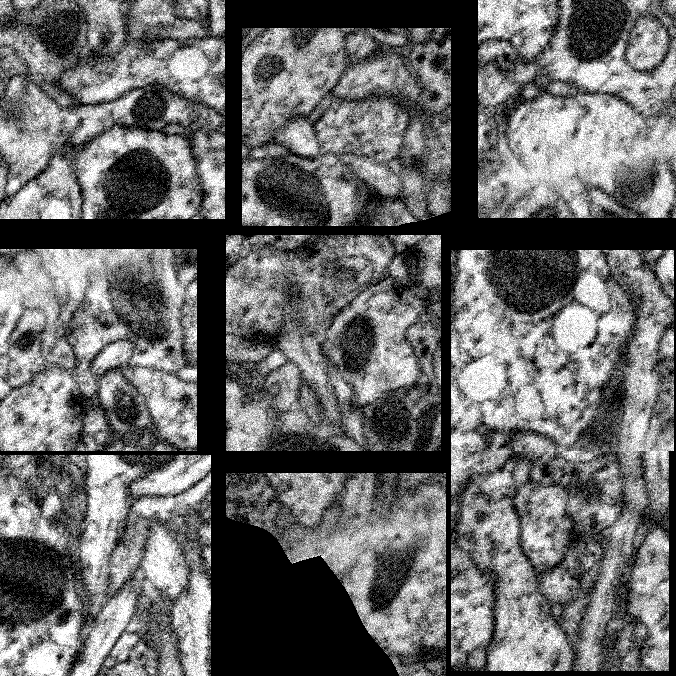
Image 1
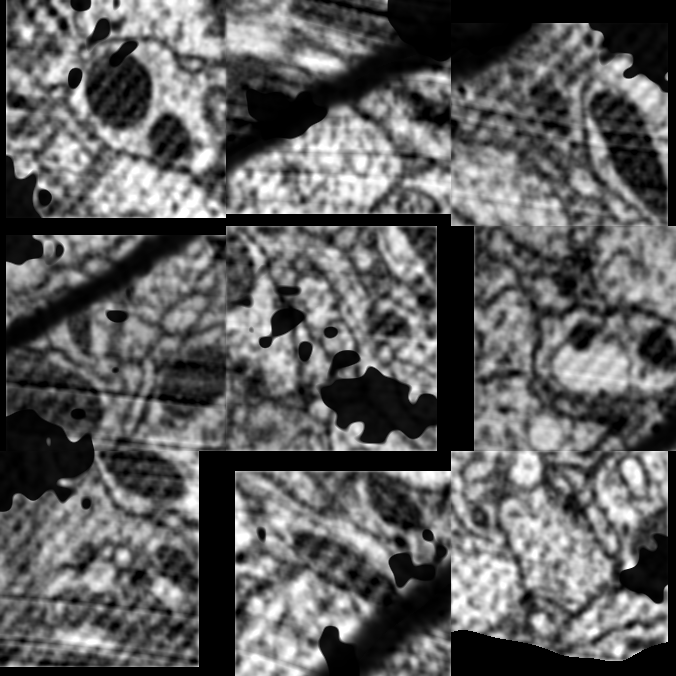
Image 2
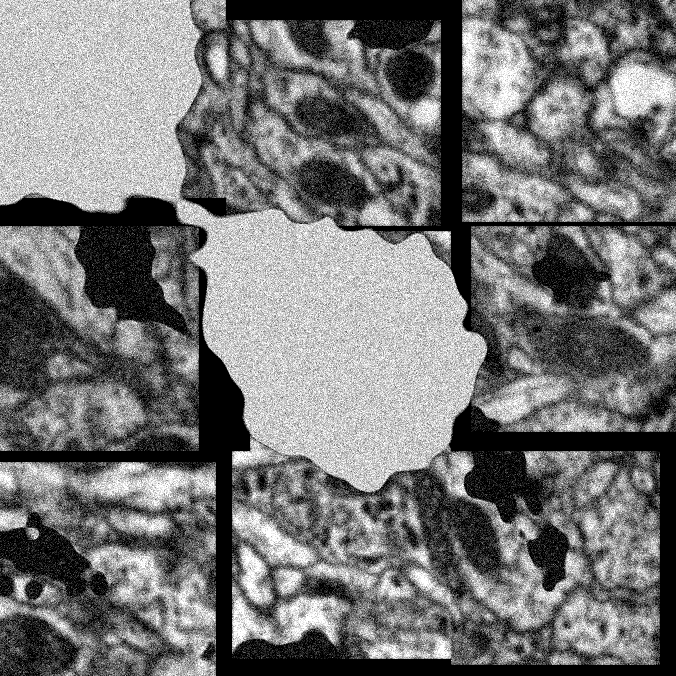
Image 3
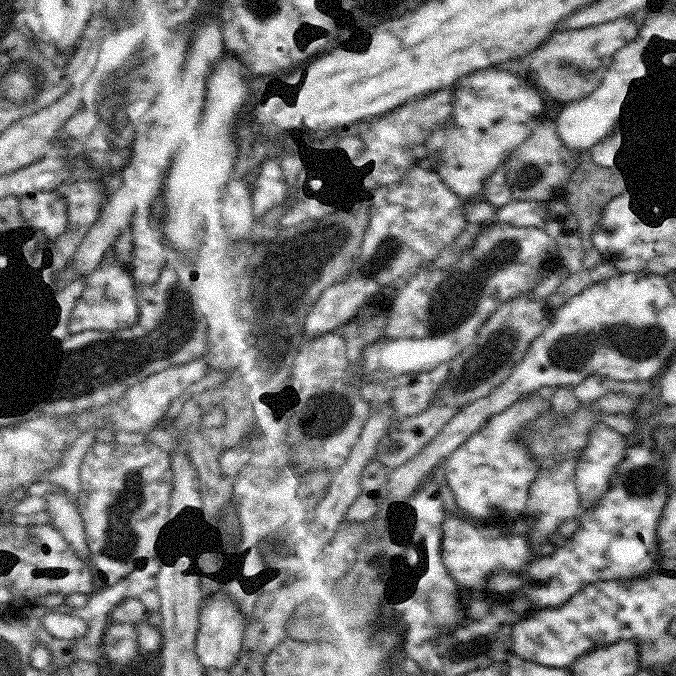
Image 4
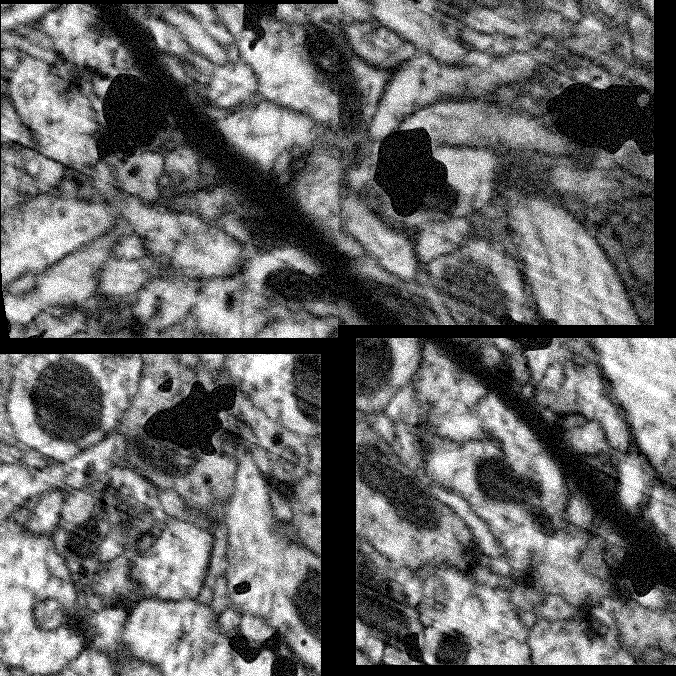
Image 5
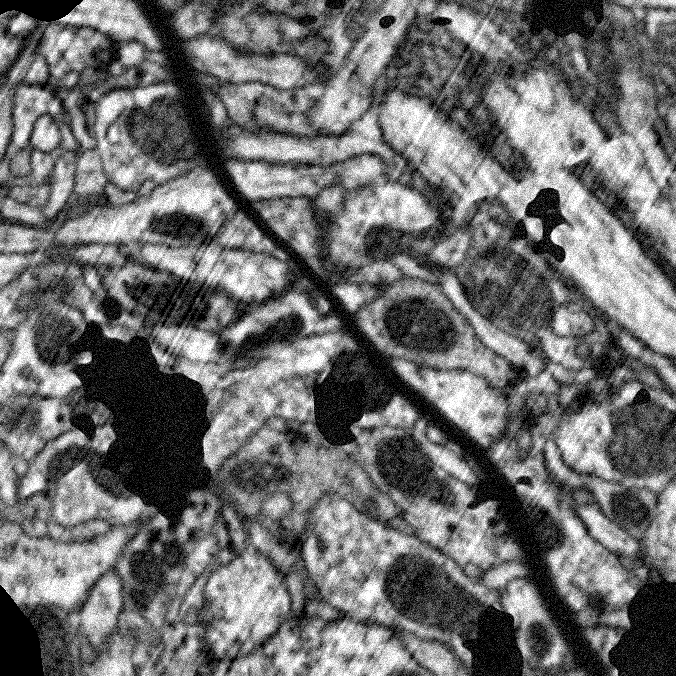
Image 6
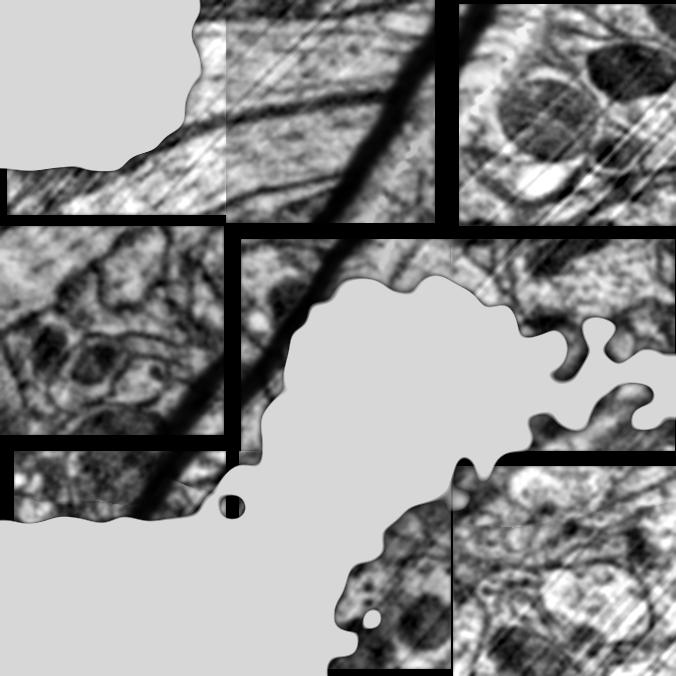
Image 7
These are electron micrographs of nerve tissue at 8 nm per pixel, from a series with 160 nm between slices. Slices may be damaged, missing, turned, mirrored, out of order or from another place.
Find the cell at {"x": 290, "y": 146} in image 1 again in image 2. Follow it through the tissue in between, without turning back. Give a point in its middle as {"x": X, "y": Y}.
{"x": 135, "y": 336}

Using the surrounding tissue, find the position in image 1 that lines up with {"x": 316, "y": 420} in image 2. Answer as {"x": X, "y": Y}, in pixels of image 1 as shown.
{"x": 382, "y": 268}

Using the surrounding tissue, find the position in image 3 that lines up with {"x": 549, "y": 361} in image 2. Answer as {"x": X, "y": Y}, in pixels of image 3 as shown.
{"x": 611, "y": 87}

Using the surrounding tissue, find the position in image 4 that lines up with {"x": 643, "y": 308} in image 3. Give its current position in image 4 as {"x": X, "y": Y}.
{"x": 240, "y": 602}

